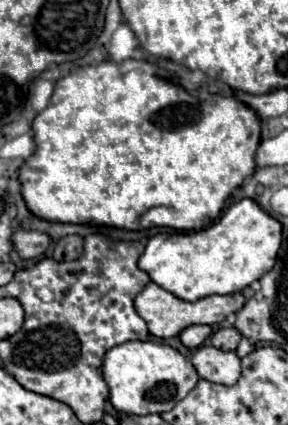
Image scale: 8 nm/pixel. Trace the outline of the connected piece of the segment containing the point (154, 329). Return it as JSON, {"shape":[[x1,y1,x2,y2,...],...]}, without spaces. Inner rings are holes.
{"shape":[[150,282,138,296,136,296,136,312,144,318,144,322,148,324,148,332,156,338,172,338,172,336,178,336,184,328,192,326,192,324,220,324,226,320,226,316,230,314,230,306,232,306,232,312,238,312,242,306,246,304,246,298,242,294,228,294,228,296,218,296,218,294,212,294,212,296,206,296,206,298,200,298,196,302,186,302,178,296,174,296,172,292,164,290,162,286]]}

